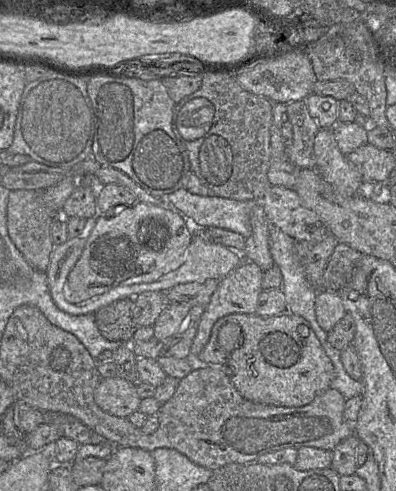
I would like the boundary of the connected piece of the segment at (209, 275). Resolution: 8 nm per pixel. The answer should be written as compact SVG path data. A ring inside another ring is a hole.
M194 233L193 239L189 244L185 259L179 268L168 273L157 281L150 283L136 283L115 288L107 288L108 292L121 295L121 298L131 297L145 291L167 291L170 288L183 283L203 282L207 279L221 279L230 274L243 259L243 252L234 252L229 247L219 243L212 243Z

